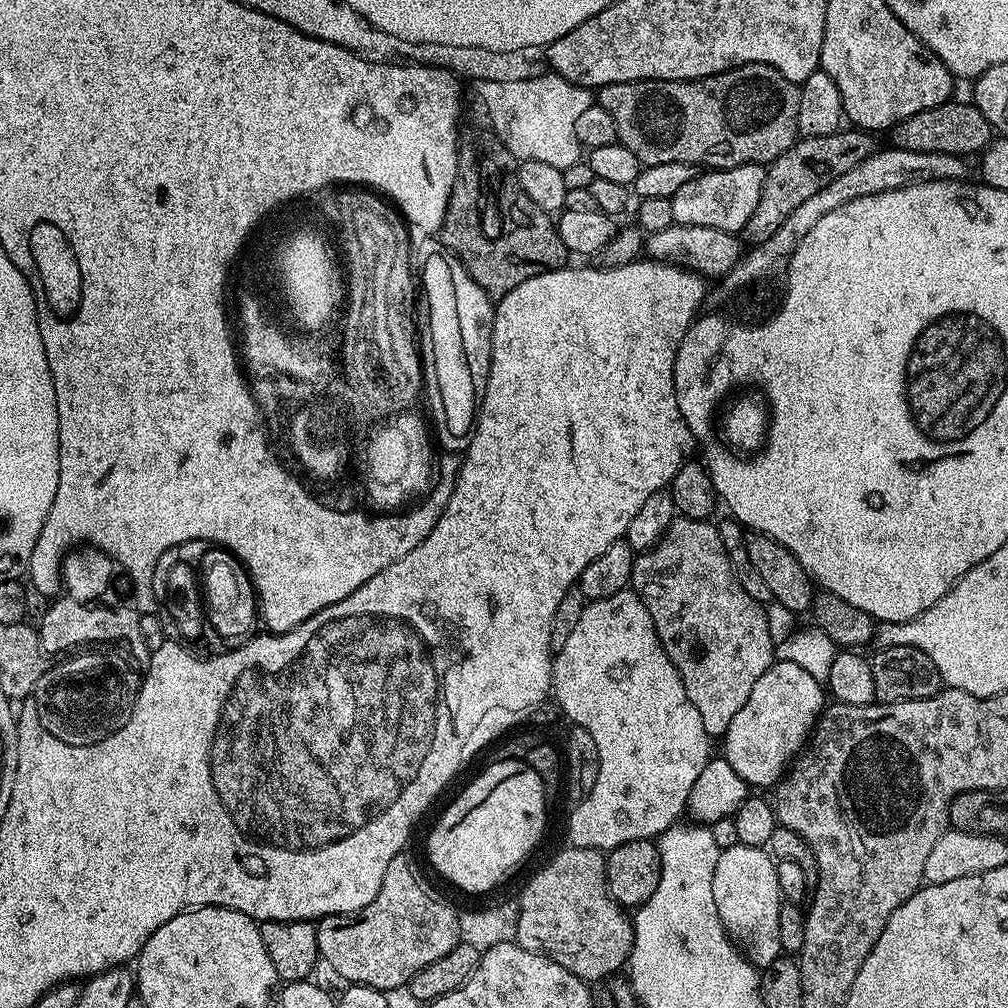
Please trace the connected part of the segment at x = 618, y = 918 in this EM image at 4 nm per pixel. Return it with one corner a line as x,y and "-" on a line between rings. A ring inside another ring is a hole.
568,846
565,852
560,852
528,885
524,888
524,897
518,900
519,917
517,920
517,930
515,933
515,943
521,944
526,950
531,952
541,952
543,956
551,956
553,960
557,960
559,964
566,970
570,970
578,978
595,982
603,978
611,977
613,974
621,971
623,964
624,967
629,963
632,954
632,939
634,937
634,920
631,915
628,916
622,905
612,896
608,889
608,865
606,863
606,856
599,848
577,848
575,846

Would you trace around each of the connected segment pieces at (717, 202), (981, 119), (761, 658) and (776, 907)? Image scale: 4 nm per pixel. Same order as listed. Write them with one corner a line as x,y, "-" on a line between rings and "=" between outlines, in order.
743,164
733,168
701,171
672,196
676,223
686,226
711,226
714,230
739,233
747,229
762,198
766,168
763,164
=
956,103
939,104
930,110
922,110
910,118
906,118
902,123
896,124
890,129
891,147
945,152
965,158
972,158
983,152
994,139
994,129
991,122
984,117
982,110
976,108
975,103
=
677,515
664,537
653,548
637,555
632,567
631,587
642,598
646,610
650,610
658,638
680,671
686,694
690,702
694,702
698,714
702,714
702,724
709,737
724,737
730,722
734,722
734,714
746,706
754,682
758,682
774,662
774,639
768,616
764,613
765,605
752,598
742,586
726,546
722,546
719,527
708,520
=
736,843
721,851
718,866
714,866
714,902
718,906
720,921
733,941
746,953
746,958
760,970
766,970
782,954
780,878
776,869
777,861
766,853
764,848

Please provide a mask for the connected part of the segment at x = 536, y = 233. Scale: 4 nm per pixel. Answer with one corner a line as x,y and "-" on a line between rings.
472,128
458,140
458,166
456,181
450,194
444,225
440,227
438,240
441,240
458,259
464,263
464,272
487,296
499,298
510,294
522,282
543,272
553,272
569,263
568,247
556,229
556,220
543,212
530,198
516,177
518,161
512,152
500,141
495,132
484,128

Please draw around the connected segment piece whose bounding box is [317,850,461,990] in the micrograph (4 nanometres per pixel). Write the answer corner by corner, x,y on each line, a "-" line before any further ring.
401,850
386,865
386,878
374,898
357,912
347,912
337,916
326,916
318,924
318,940
320,955
348,984
365,984
371,988
393,990
411,985
412,979
430,962
438,962
438,958
446,958
454,946
461,943
460,917
457,910
451,908
444,900
439,900
424,885
416,864
408,850

